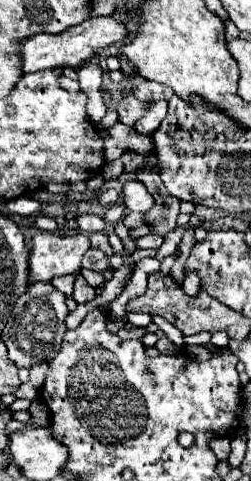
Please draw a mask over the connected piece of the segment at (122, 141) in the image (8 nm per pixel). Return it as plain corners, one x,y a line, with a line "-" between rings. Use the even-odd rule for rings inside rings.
120,121
114,127
102,127
100,123
94,123
94,127
98,129
98,133
102,133
106,162
118,159
124,149
130,149
142,157
154,153
154,143
150,135
142,135

